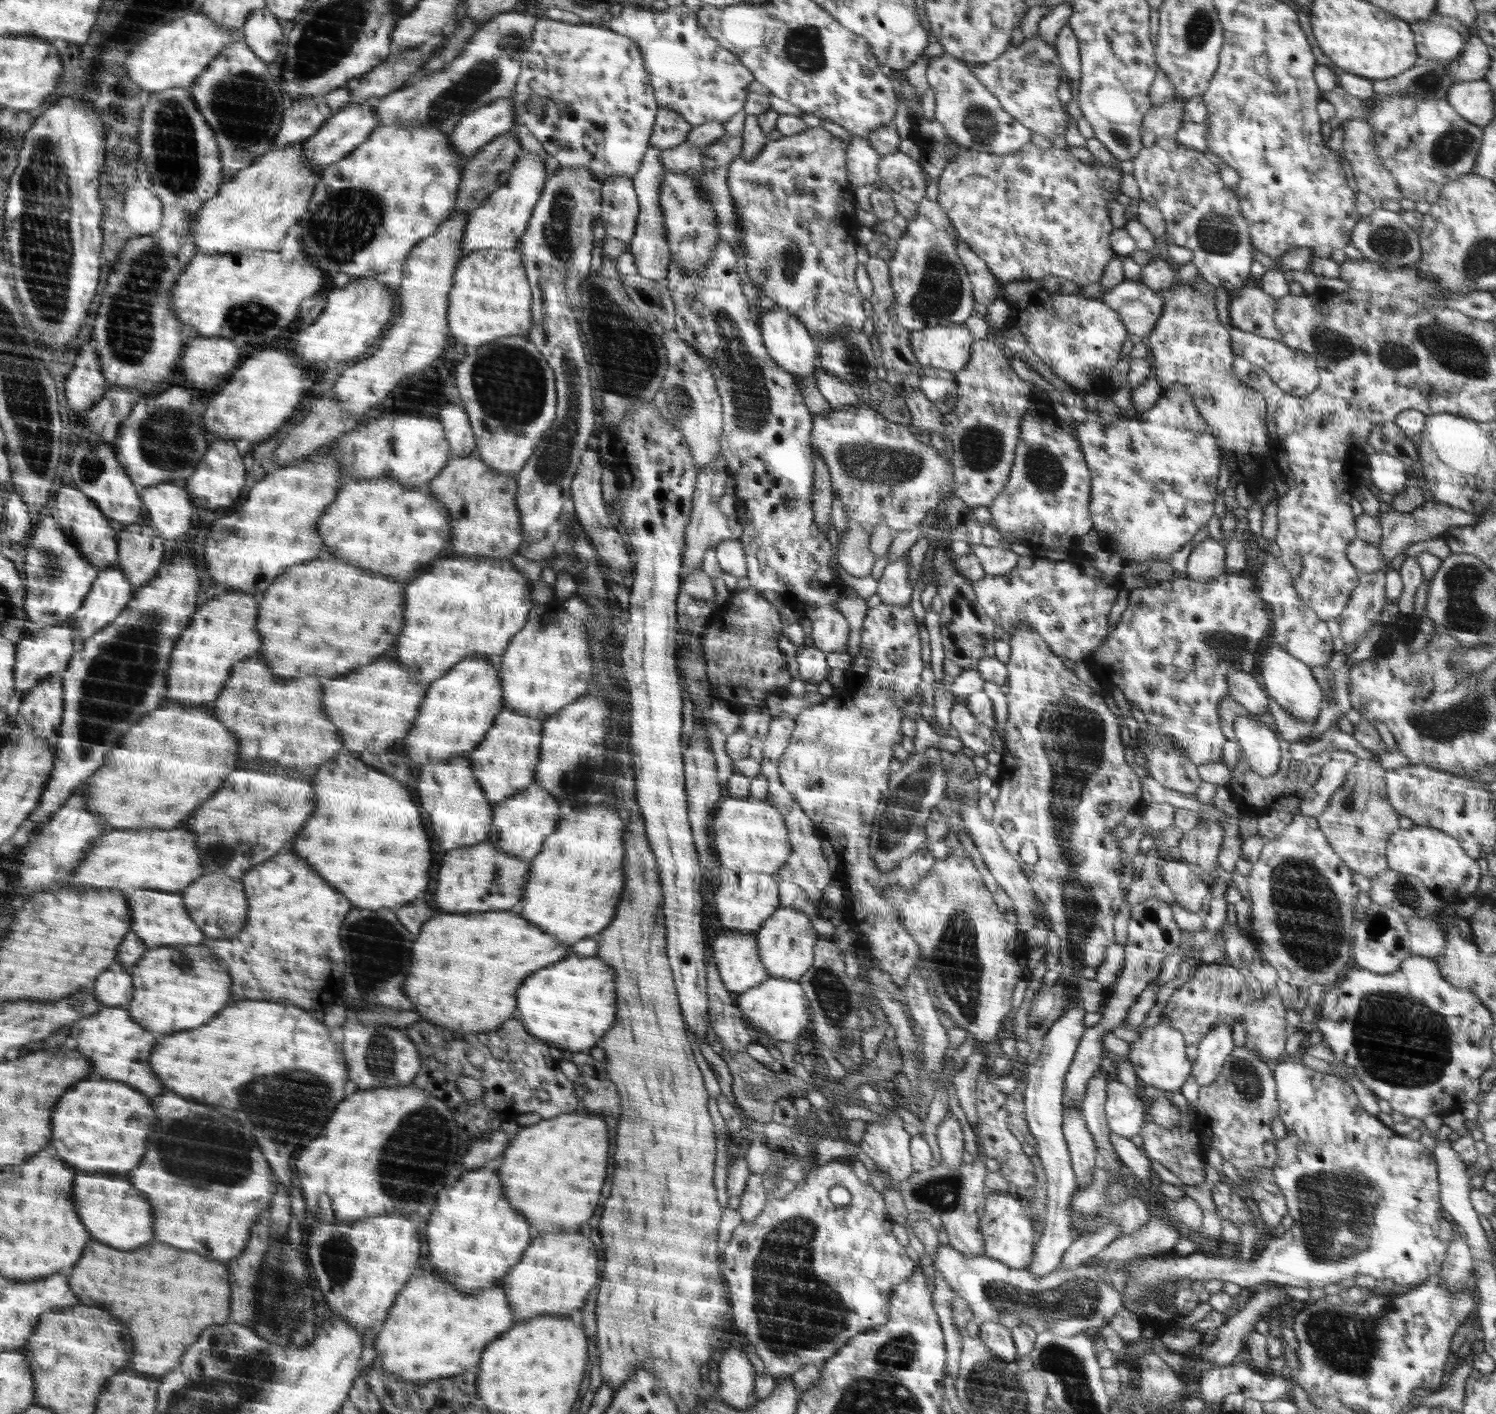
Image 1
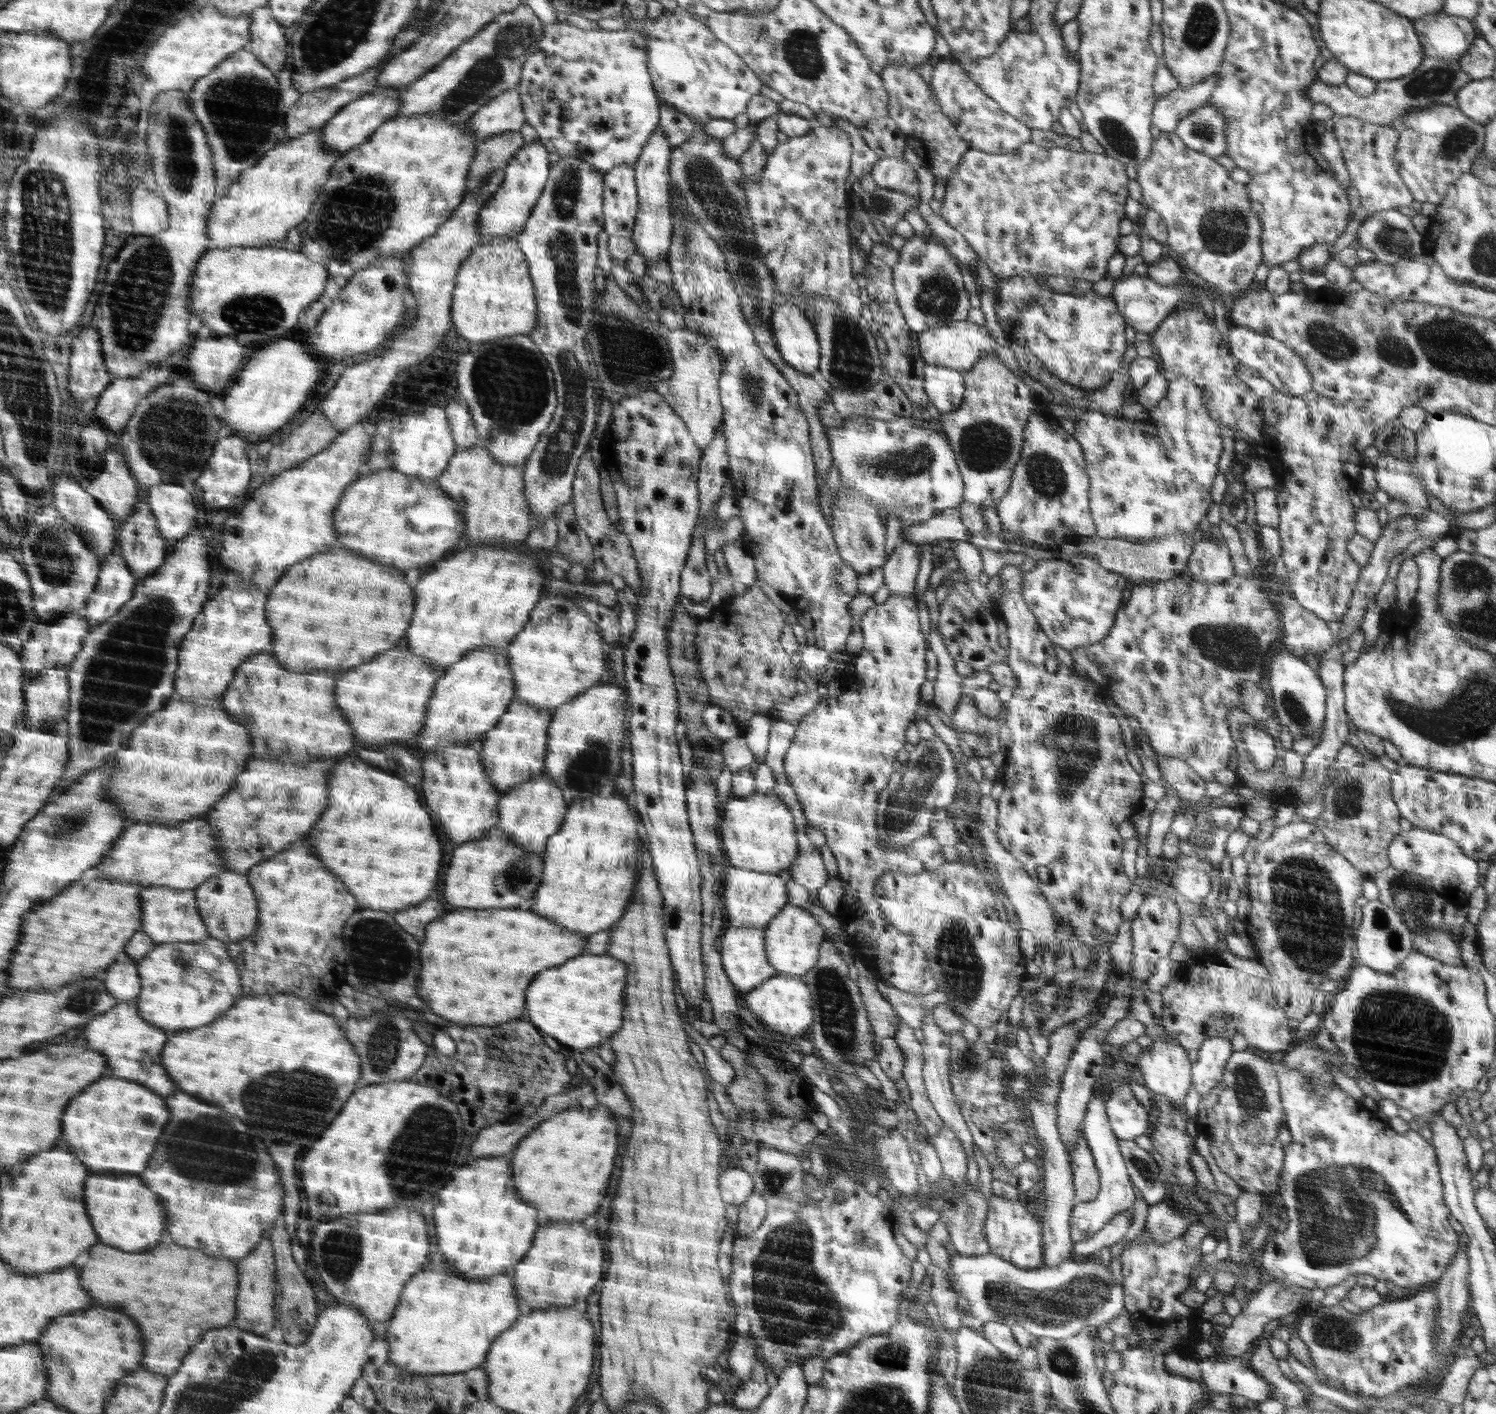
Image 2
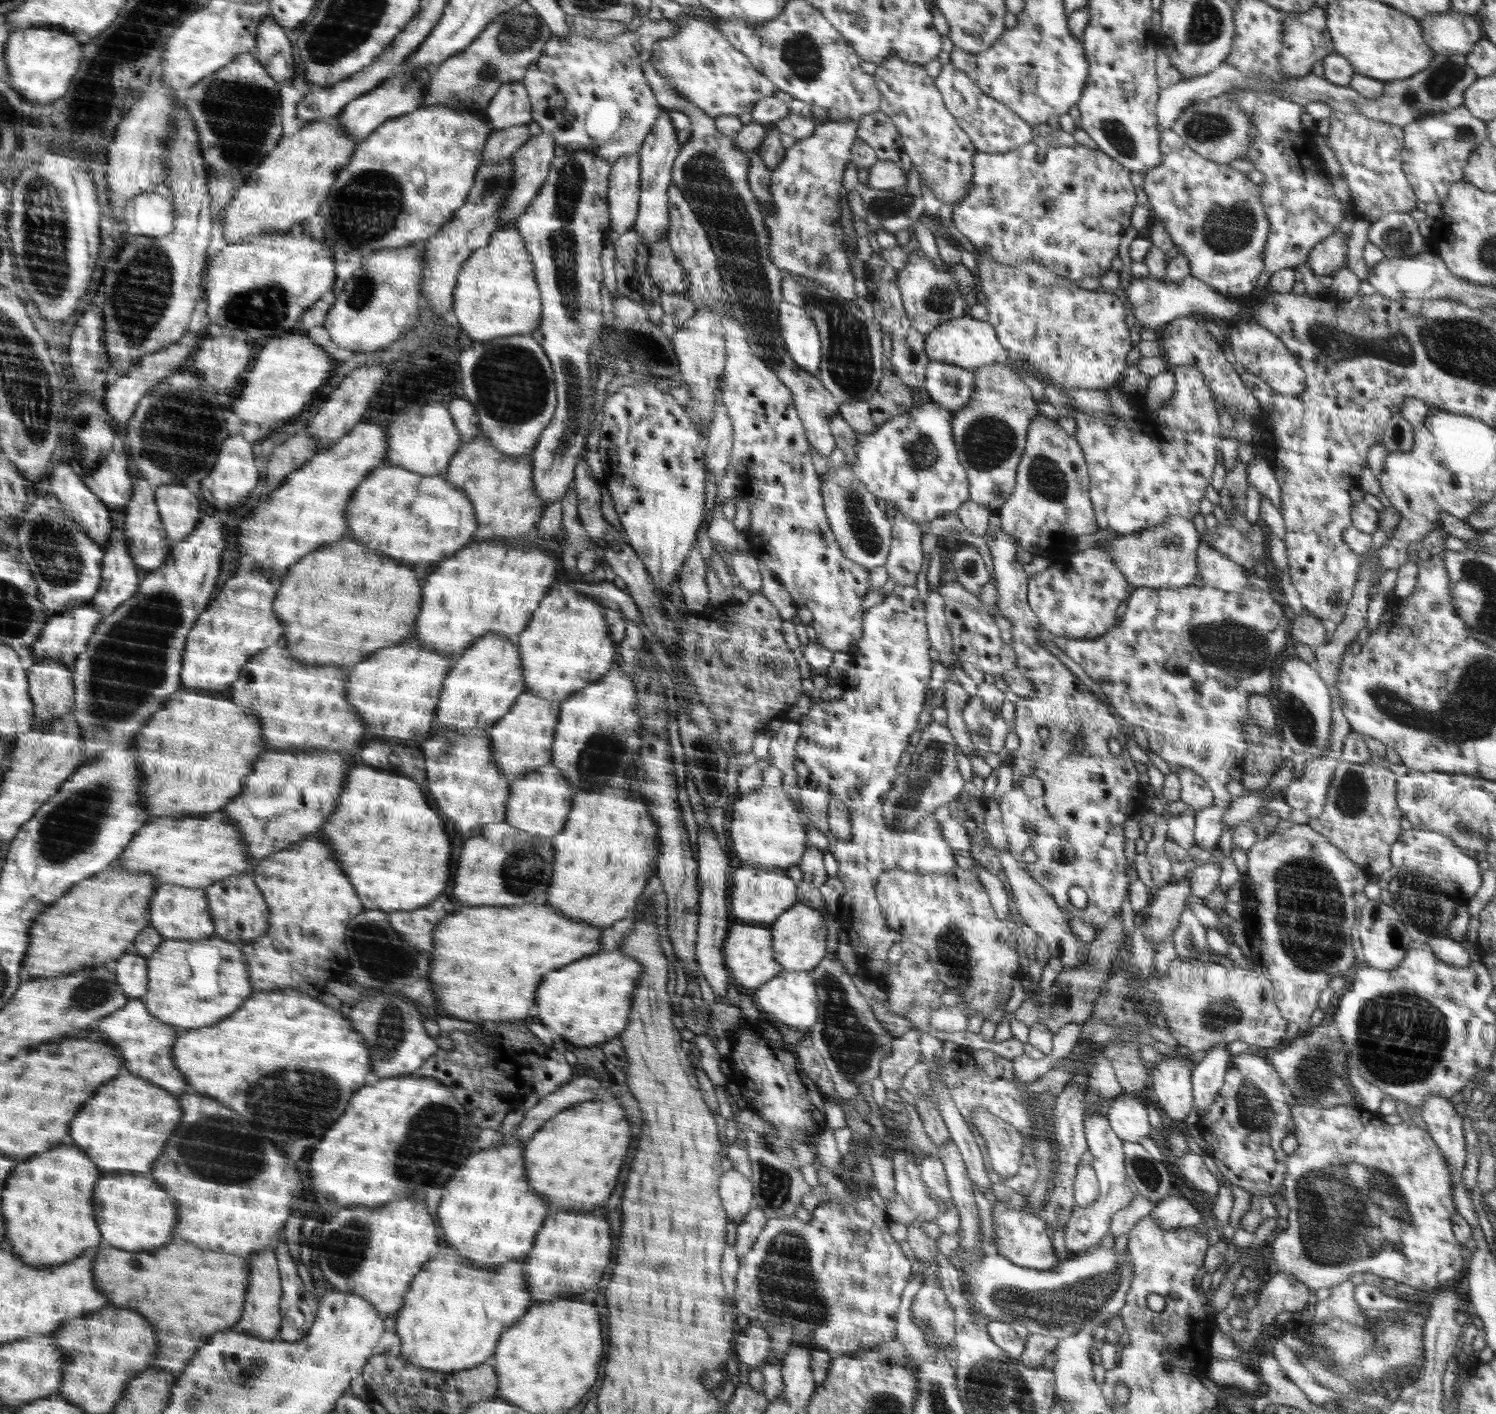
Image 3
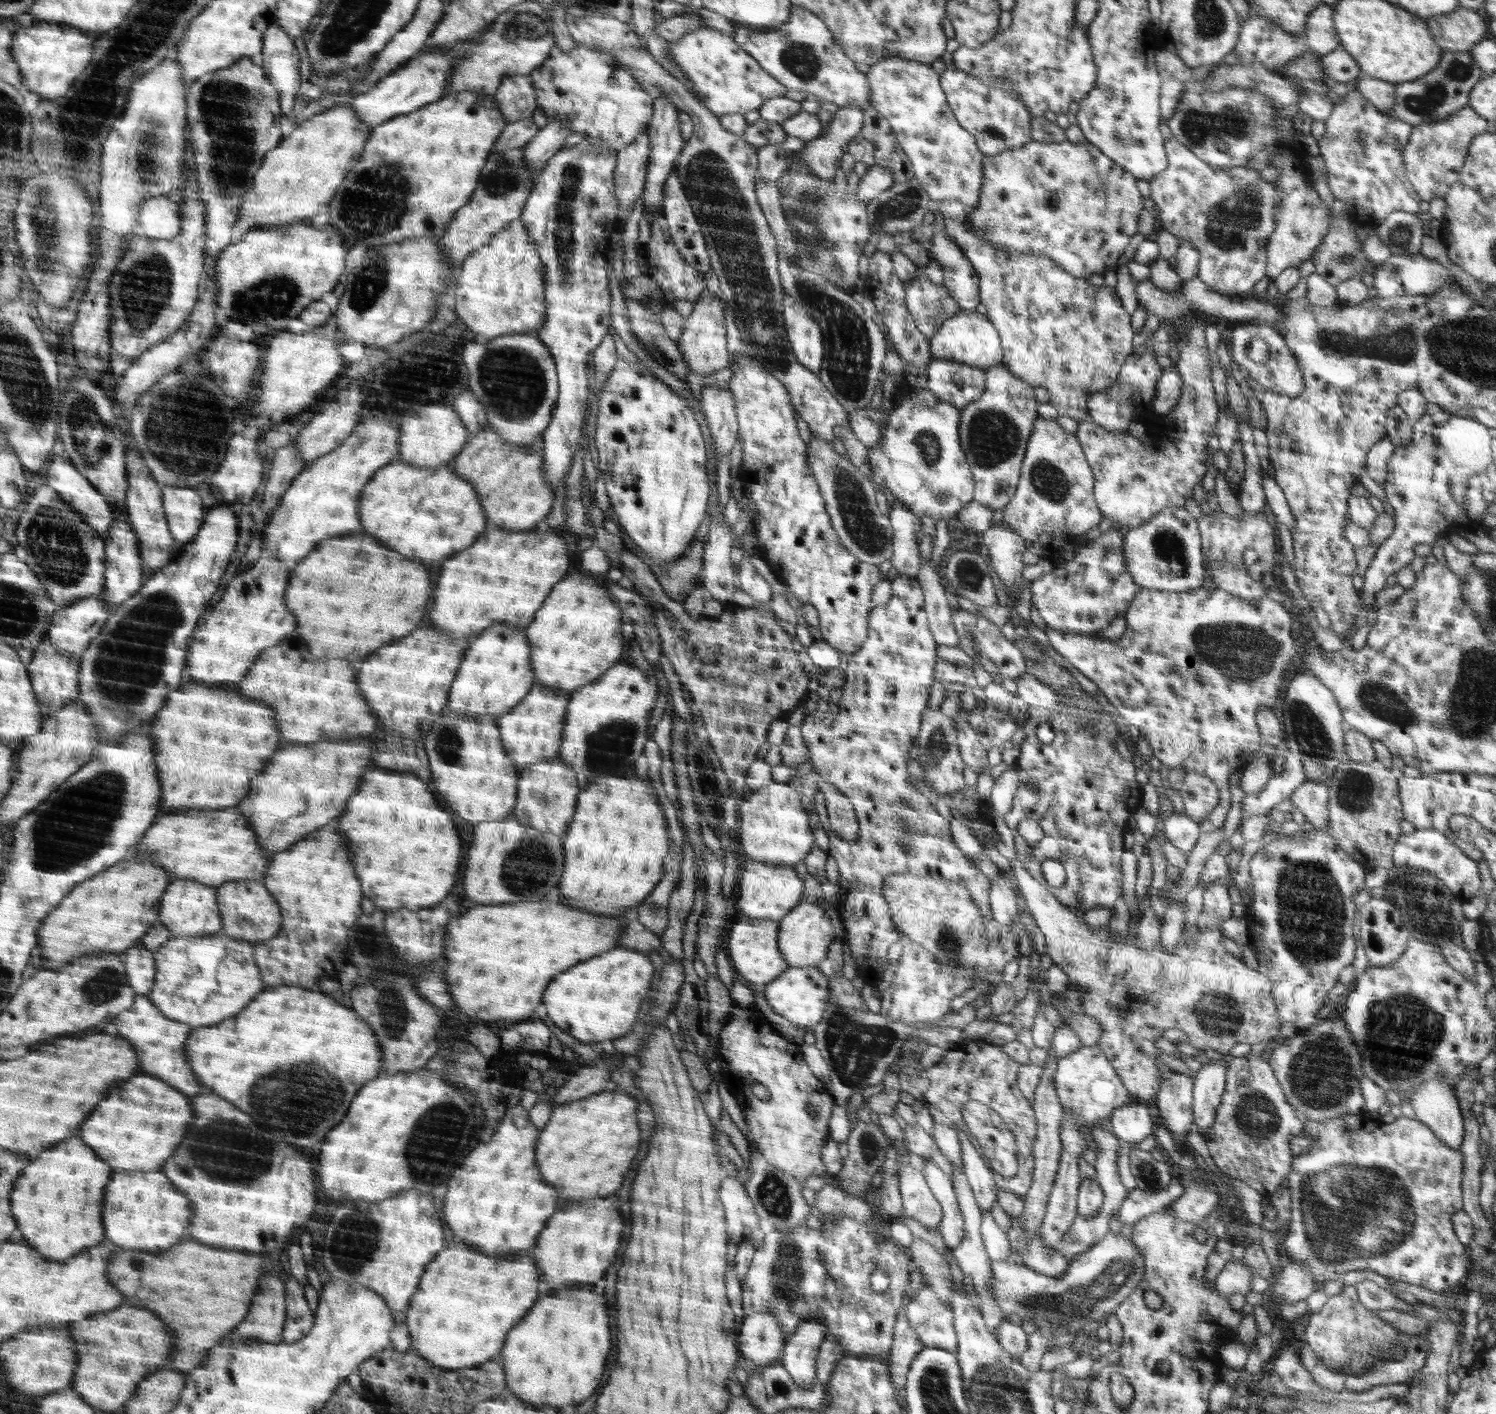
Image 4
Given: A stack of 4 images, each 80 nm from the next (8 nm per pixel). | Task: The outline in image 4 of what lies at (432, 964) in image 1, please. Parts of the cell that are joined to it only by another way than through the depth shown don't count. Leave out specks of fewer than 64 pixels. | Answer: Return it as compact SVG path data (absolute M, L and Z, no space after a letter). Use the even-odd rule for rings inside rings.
M554 894L549 895L549 898L540 899L538 902L516 902L514 904L505 904L504 906L476 906L472 910L462 914L462 916L456 917L456 922L448 922L448 954L444 954L444 960L446 960L446 982L448 982L448 988L450 988L450 994L454 994L454 1002L456 1002L456 1008L462 1014L470 1016L470 1018L479 1018L485 1021L495 1020L529 1020L532 1019L532 1014L535 1012L535 1008L541 1004L541 996L548 983L560 972L564 972L566 968L588 960L592 956L598 956L606 950L612 950L612 948L618 947L618 932L622 928L622 923L614 918L600 918L600 916L592 916L592 914L586 914L586 912L580 912L580 910L574 910L574 908L568 908L562 904L560 900L561 895Z

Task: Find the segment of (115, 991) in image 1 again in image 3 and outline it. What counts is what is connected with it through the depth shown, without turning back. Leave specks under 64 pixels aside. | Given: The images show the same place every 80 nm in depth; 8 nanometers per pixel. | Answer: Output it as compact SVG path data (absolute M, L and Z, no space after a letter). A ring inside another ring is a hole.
M129 951L116 960L115 975L118 986L122 986L130 999L142 998L148 990L148 964L146 958L143 954Z

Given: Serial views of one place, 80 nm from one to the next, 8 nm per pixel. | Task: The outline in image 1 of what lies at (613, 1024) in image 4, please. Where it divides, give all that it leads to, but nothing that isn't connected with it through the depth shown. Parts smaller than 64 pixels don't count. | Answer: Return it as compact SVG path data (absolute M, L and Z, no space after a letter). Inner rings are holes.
M570 954L564 957L562 962L556 962L556 966L548 966L548 970L540 970L540 974L532 974L532 978L528 978L528 986L520 990L520 1012L516 1015L531 1034L542 1042L547 1042L548 1046L576 1053L586 1051L586 1048L592 1049L604 1036L604 1032L610 1030L616 1020L614 1006L614 970L604 964L602 958Z

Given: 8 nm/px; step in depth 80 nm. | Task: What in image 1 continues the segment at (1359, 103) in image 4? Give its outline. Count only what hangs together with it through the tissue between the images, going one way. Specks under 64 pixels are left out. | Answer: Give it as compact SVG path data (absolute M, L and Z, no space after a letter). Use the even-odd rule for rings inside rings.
M1360 118L1344 119L1341 123L1344 123L1340 125L1344 126L1343 150L1346 158L1350 161L1359 190L1367 194L1378 209L1382 209L1381 202L1384 200L1398 202L1402 200L1403 194L1398 190L1390 171L1383 166L1383 162L1376 154L1371 125Z

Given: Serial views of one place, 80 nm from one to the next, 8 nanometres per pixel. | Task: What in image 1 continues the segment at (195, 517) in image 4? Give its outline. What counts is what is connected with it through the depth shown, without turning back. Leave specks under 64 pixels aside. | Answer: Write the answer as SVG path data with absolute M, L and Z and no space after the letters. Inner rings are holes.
M165 482L160 486L144 487L141 494L148 510L147 518L162 538L170 540L182 536L190 528L193 497L185 488Z

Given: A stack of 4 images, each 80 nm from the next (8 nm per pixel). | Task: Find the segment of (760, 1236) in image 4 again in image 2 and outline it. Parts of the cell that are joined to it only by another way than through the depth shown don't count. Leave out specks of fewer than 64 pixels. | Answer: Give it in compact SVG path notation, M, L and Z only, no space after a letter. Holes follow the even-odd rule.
M740 1167L727 1169L719 1178L719 1190L728 1205L742 1206L755 1191L753 1178Z

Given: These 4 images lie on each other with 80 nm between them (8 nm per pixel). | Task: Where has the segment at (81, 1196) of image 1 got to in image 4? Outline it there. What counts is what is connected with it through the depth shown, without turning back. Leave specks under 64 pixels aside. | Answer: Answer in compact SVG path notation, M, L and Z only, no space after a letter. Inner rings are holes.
M154 1172L114 1173L104 1193L103 1226L106 1237L120 1248L154 1250L168 1248L187 1238L190 1214L194 1211L192 1200L179 1188L170 1184L166 1175ZM182 1192L182 1194L180 1194ZM170 1216L170 1218L168 1218Z

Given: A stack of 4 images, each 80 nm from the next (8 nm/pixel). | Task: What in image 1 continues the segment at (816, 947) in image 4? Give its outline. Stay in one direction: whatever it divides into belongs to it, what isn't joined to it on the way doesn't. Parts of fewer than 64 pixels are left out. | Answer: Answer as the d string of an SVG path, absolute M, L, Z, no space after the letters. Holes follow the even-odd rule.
M780 907L772 916L768 917L766 922L759 931L755 931L755 934L760 934L760 946L764 946L764 966L771 972L771 977L782 979L794 979L799 980L803 977L807 970L811 968L814 962L814 950L819 940L816 930L812 930L810 926L810 920L806 916L806 912L798 912L788 907Z

